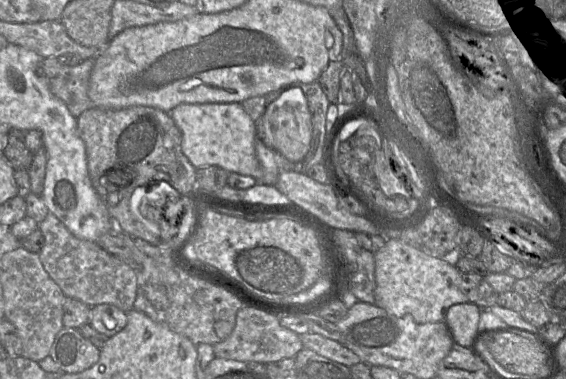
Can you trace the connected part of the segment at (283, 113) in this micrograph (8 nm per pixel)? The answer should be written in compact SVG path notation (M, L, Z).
M300 87L283 90L279 97L267 105L264 119L264 140L291 162L301 161L308 153L313 135L313 121L306 95Z

